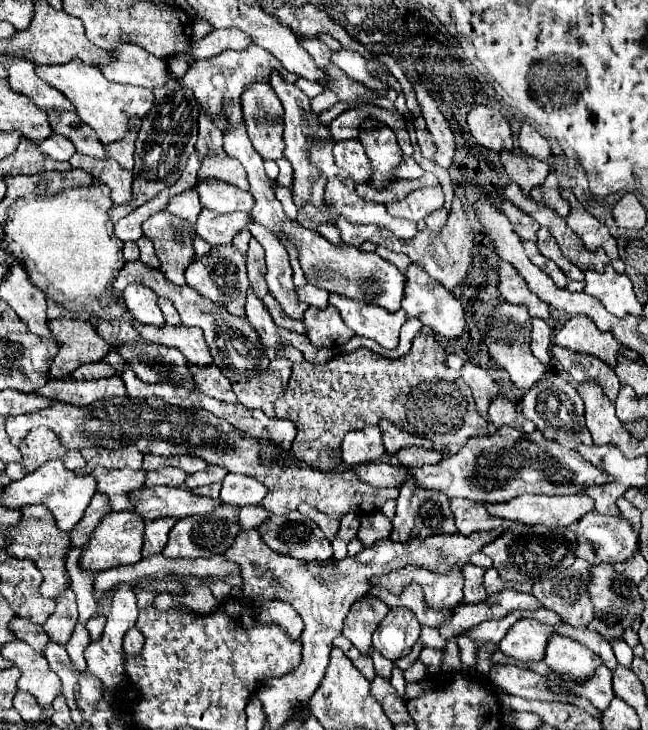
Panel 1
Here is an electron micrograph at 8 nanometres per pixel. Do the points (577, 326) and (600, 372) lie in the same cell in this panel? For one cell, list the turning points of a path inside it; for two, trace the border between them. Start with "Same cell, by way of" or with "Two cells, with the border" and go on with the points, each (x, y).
Two cells, with the border (553, 344), (571, 349), (572, 351), (594, 355), (594, 357), (601, 359), (606, 365), (613, 368)

